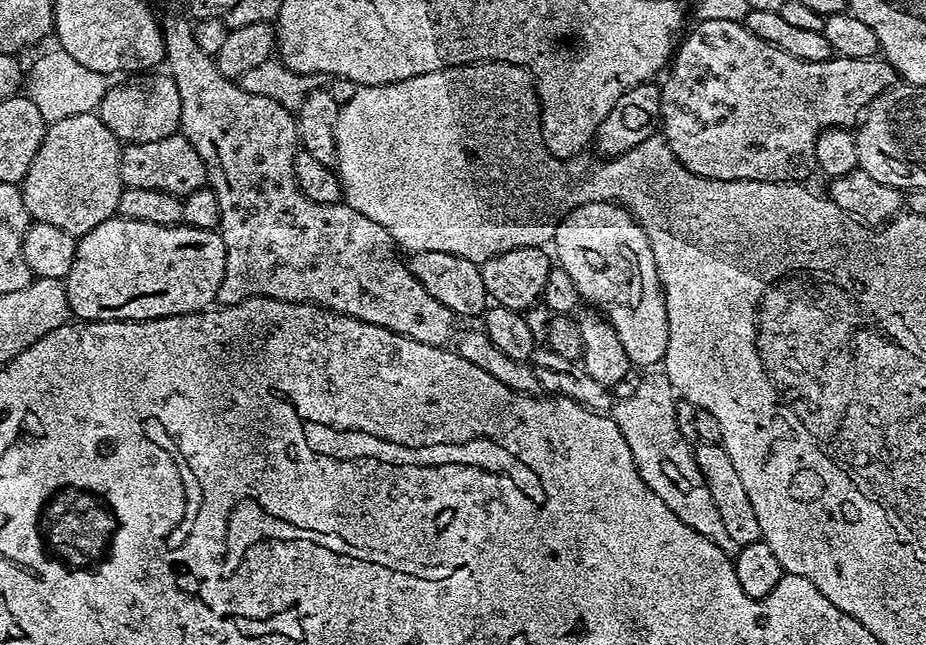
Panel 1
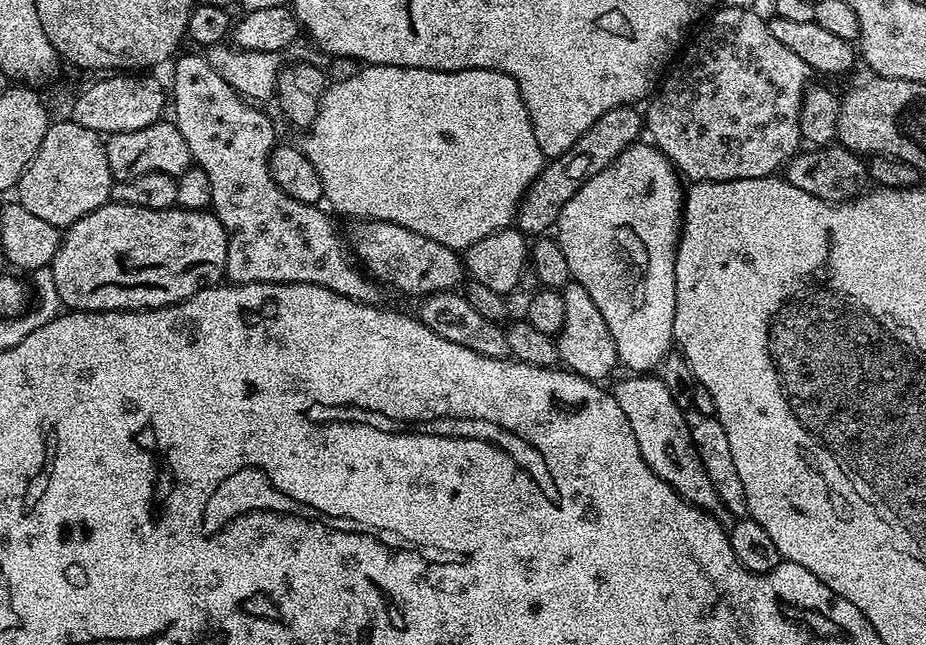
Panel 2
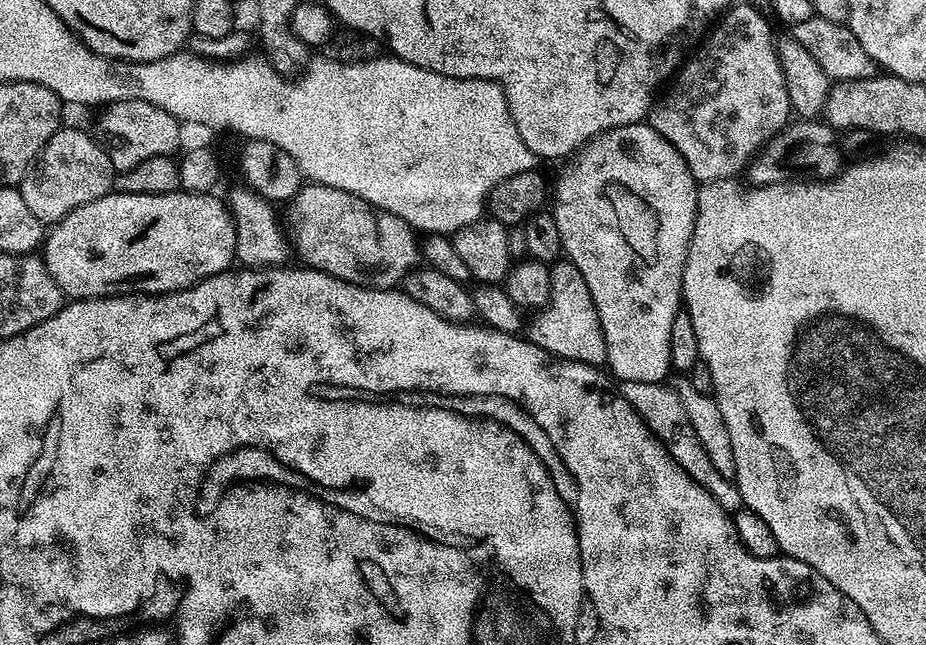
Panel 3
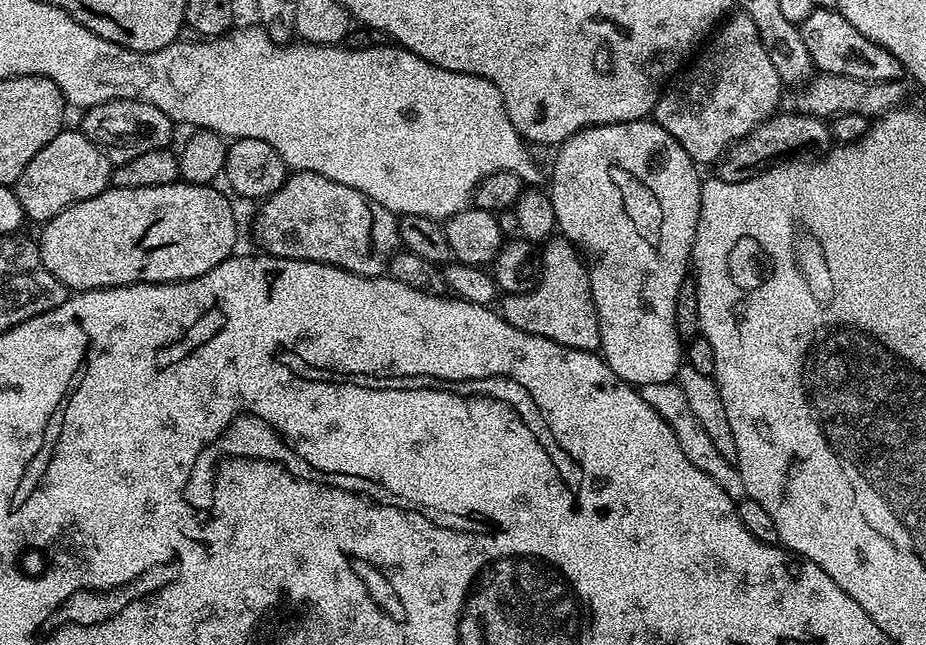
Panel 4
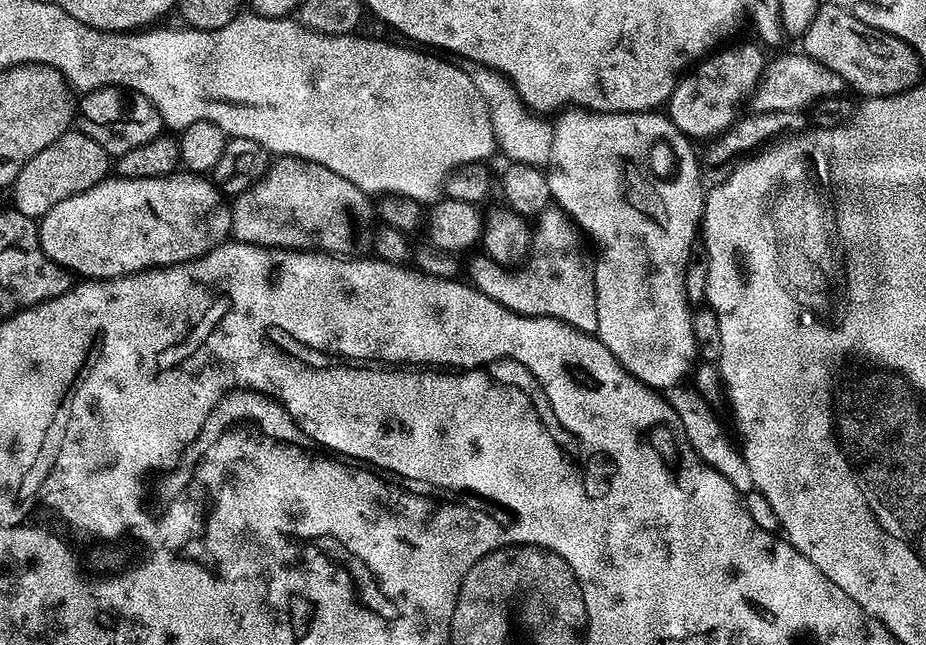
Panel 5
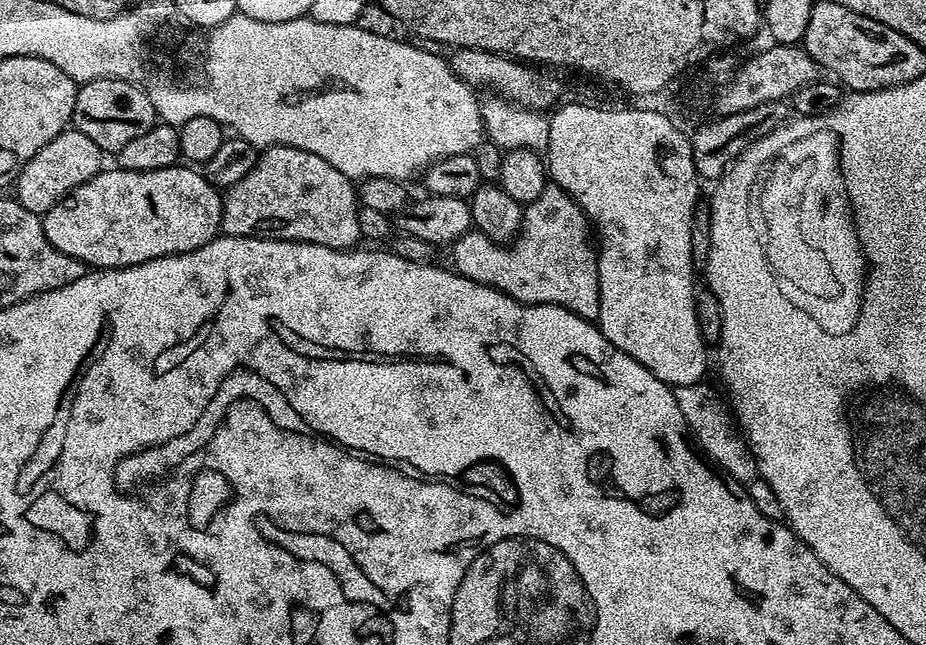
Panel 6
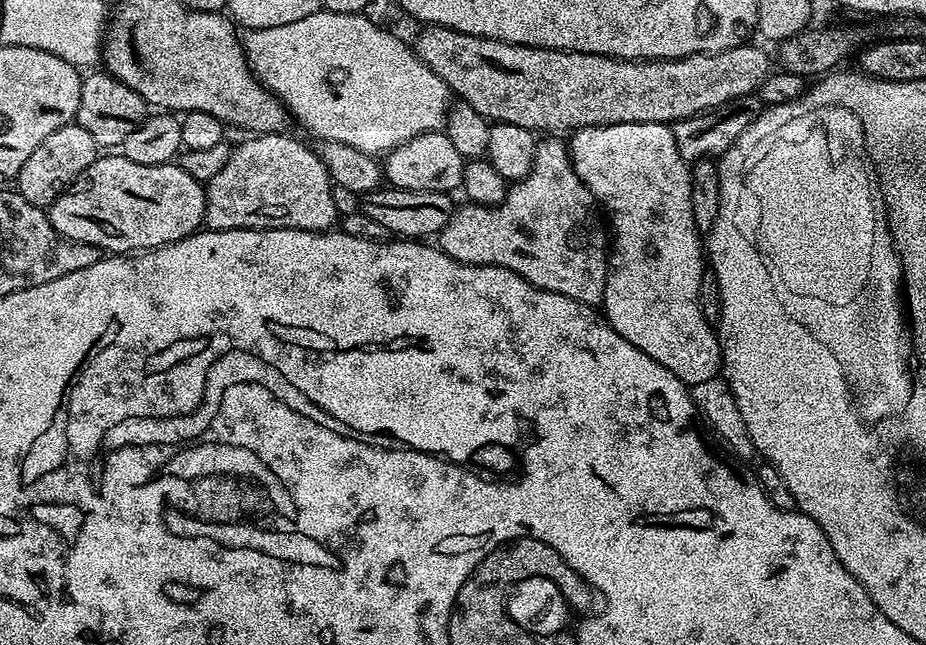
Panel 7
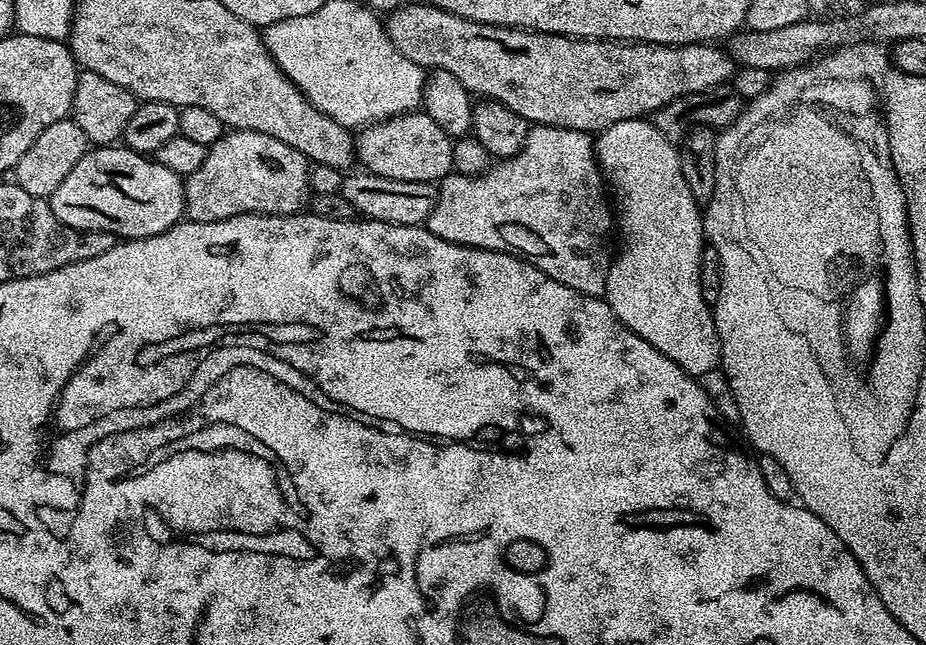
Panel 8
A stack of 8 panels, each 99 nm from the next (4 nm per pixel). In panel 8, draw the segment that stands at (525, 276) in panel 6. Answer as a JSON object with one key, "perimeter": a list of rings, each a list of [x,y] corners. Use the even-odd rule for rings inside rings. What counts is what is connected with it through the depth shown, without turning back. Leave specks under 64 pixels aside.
{"perimeter":[[[537,124],[529,127],[524,147],[520,149],[517,156],[510,156],[506,160],[493,163],[488,171],[481,172],[478,176],[449,174],[439,181],[436,208],[428,216],[426,227],[435,236],[449,240],[451,244],[468,244],[471,248],[489,248],[495,252],[519,254],[521,257],[531,260],[534,267],[542,270],[550,278],[562,282],[562,286],[580,292],[583,296],[603,297],[606,290],[606,278],[610,274],[610,266],[614,259],[614,212],[610,207],[609,197],[606,195],[606,180],[596,159],[594,140],[589,133],[579,132],[573,128],[555,128],[549,124]]]}

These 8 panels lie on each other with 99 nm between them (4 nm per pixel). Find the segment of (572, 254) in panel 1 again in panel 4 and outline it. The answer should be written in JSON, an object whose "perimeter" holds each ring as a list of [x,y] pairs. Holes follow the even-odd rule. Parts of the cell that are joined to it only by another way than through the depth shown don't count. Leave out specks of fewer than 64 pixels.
{"perimeter":[[[645,118],[631,120],[630,122],[618,122],[617,124],[594,124],[576,132],[563,144],[555,149],[556,161],[552,164],[552,188],[550,195],[554,214],[556,215],[556,227],[562,233],[563,239],[580,249],[587,265],[590,278],[590,290],[594,298],[594,306],[600,323],[600,348],[604,360],[610,366],[617,381],[643,386],[657,384],[658,382],[672,382],[676,379],[676,372],[682,363],[682,340],[680,344],[680,332],[676,329],[676,303],[680,300],[680,287],[684,284],[684,275],[689,275],[690,261],[692,259],[692,247],[696,241],[696,227],[700,221],[700,186],[702,176],[699,176],[698,165],[695,160],[678,146],[678,142],[655,119]]]}

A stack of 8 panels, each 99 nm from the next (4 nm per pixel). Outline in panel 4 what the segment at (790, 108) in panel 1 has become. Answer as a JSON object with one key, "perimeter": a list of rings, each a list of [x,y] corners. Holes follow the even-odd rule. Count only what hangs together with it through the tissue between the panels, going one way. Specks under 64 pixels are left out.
{"perimeter":[[[737,11],[729,15],[711,33],[711,40],[712,45],[699,53],[700,61],[692,69],[689,67],[661,95],[654,109],[656,123],[662,126],[662,130],[666,130],[666,134],[675,138],[678,146],[682,146],[682,150],[686,150],[686,154],[690,154],[690,158],[700,166],[715,165],[732,145],[746,138],[746,134],[750,134],[750,130],[757,128],[764,120],[775,116],[781,107],[782,85],[778,78],[778,70],[774,70],[774,62],[770,62],[769,56],[766,55],[766,46],[762,46],[762,38],[758,38],[758,30],[747,14]]]}

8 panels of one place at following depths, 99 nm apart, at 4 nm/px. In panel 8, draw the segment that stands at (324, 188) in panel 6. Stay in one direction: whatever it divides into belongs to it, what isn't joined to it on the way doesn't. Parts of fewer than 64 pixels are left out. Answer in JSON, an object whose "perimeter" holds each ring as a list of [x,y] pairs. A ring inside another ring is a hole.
{"perimeter":[[[229,131],[220,137],[217,144],[208,148],[202,166],[198,166],[198,170],[184,180],[184,211],[187,219],[218,222],[247,212],[262,212],[265,216],[295,216],[303,209],[300,207],[303,204],[305,207],[310,200],[308,168],[310,161],[286,142],[278,142],[278,138],[270,138],[261,132]]]}

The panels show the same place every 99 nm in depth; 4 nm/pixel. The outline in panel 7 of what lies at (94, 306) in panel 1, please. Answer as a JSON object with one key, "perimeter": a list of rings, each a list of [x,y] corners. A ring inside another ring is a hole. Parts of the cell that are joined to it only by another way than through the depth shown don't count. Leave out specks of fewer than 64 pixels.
{"perimeter":[[[100,154],[53,202],[47,213],[54,230],[68,240],[86,242],[108,254],[135,254],[149,248],[160,248],[163,244],[173,244],[201,231],[205,210],[204,184],[186,174],[179,163],[142,166],[138,162],[130,162],[130,158],[122,154]]]}

